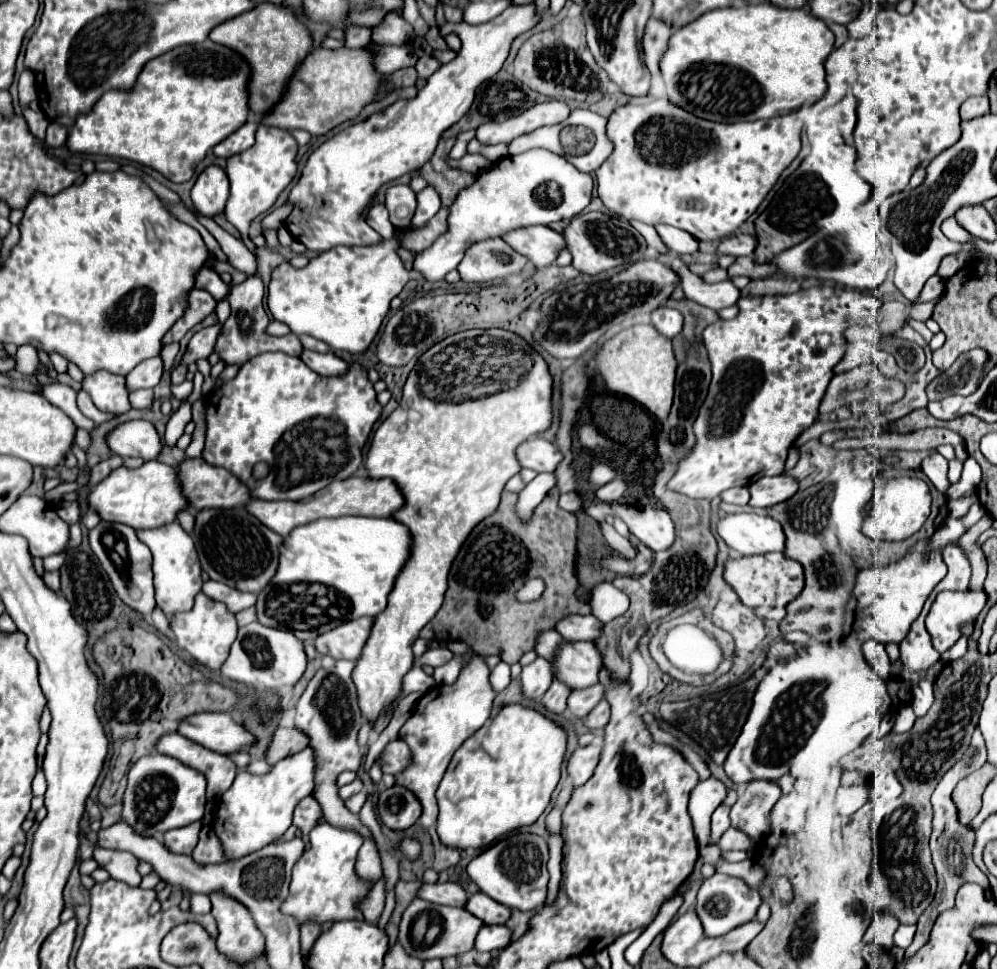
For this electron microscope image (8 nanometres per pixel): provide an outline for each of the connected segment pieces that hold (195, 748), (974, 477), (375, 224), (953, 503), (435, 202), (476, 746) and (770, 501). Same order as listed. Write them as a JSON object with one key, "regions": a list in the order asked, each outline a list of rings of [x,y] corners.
{"regions":[[[[177,732],[159,738],[155,750],[203,772],[207,778],[207,800],[219,798],[237,776],[237,766],[227,756],[215,754],[213,750],[205,750],[203,746],[179,736]]],[[[969,456],[969,458],[965,460],[965,464],[963,464],[961,480],[959,480],[957,484],[953,484],[953,486],[945,492],[945,496],[947,496],[947,498],[959,498],[963,492],[975,490],[979,482],[981,482],[981,466],[977,464],[975,458]]],[[[377,204],[369,210],[367,214],[367,224],[377,230],[385,240],[387,238],[393,238],[395,236],[395,226],[389,222],[389,214],[387,214],[387,208],[383,204]]],[[[976,493],[968,497],[961,497],[956,500],[948,500],[948,516],[951,518],[961,518],[965,516],[969,511],[969,508],[978,501],[979,499]]],[[[427,186],[425,190],[421,190],[419,194],[417,194],[417,212],[415,212],[415,218],[413,218],[413,222],[411,222],[411,226],[423,226],[427,220],[431,220],[437,212],[439,212],[439,208],[441,208],[441,200],[439,200],[439,194],[431,188],[431,186]]],[[[521,704],[505,706],[487,726],[487,730],[485,726],[479,728],[471,738],[467,738],[467,742],[463,742],[463,746],[459,746],[459,750],[451,758],[447,774],[439,782],[439,790],[435,792],[439,806],[437,814],[439,842],[459,850],[485,848],[505,832],[533,824],[549,806],[551,792],[555,790],[561,776],[561,768],[565,764],[567,756],[565,748],[567,734],[553,720]]],[[[779,474],[773,478],[761,478],[759,482],[749,484],[749,492],[751,492],[749,504],[755,508],[769,508],[769,506],[789,500],[797,492],[797,488],[799,486],[795,478],[787,474]]]]}

